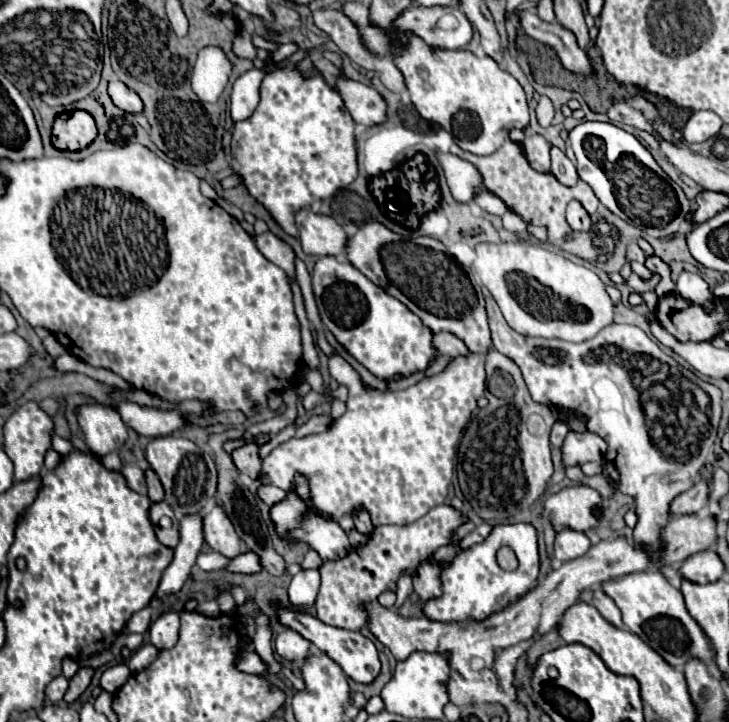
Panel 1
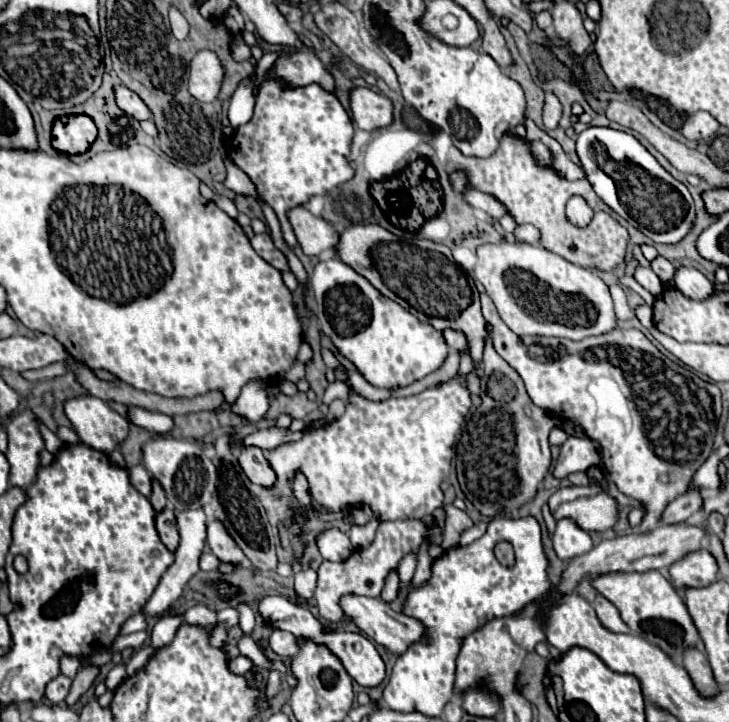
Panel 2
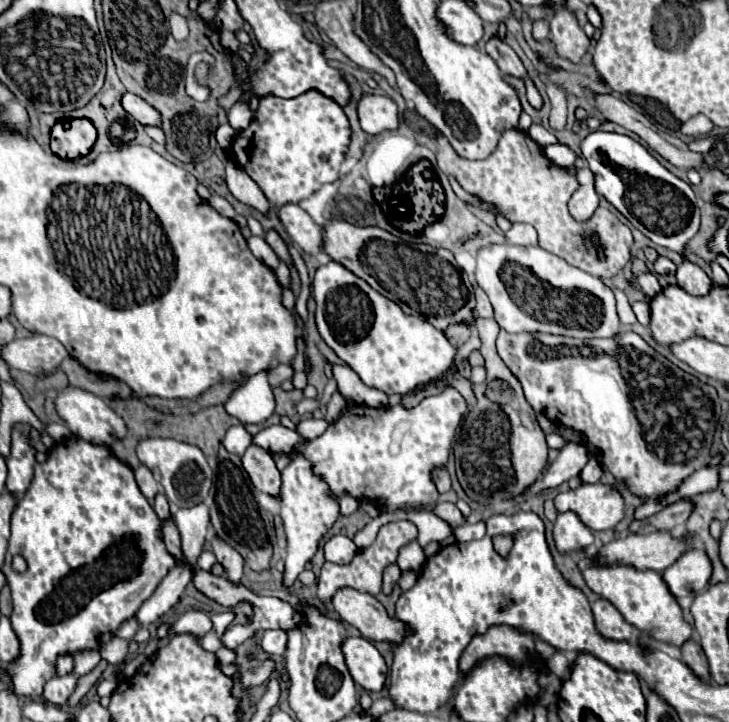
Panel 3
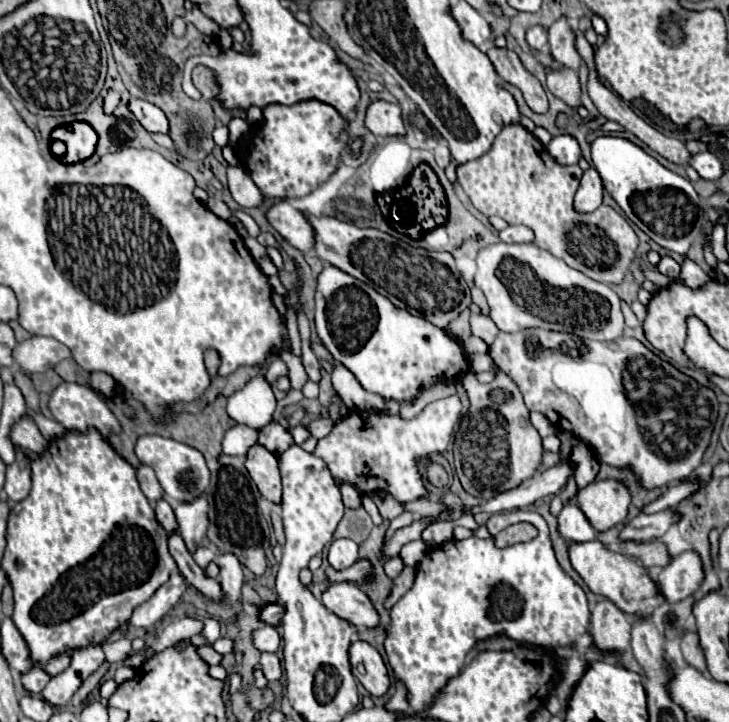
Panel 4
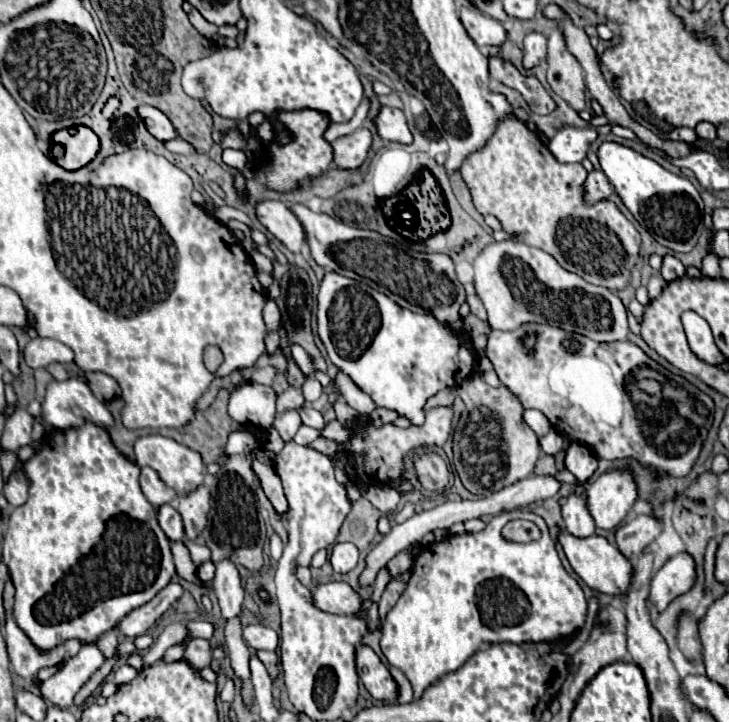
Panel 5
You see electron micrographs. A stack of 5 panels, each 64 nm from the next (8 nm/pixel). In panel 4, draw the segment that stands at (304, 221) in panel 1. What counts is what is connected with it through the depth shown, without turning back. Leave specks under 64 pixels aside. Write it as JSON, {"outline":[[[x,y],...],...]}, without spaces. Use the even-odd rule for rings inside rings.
{"outline":[[[282,200],[272,204],[266,212],[266,218],[272,228],[296,250],[306,252],[312,248],[312,228],[308,228],[308,220],[304,220],[304,214],[292,208],[288,202]]]}

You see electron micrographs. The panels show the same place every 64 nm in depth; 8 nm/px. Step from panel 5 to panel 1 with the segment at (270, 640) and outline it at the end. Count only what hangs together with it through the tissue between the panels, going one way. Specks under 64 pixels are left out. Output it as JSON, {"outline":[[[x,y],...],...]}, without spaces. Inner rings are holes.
{"outline":[[[284,630],[274,638],[274,650],[286,660],[304,660],[304,656],[308,656],[308,652],[312,650],[312,644],[298,632]]]}

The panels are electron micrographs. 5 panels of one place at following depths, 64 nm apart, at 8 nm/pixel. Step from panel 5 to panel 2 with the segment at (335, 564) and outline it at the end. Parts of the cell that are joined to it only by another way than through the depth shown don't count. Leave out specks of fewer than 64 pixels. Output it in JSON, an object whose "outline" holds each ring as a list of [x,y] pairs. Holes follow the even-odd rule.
{"outline":[[[332,528],[328,532],[324,532],[322,536],[318,536],[318,548],[320,548],[320,554],[324,560],[332,560],[332,562],[344,562],[350,558],[354,546],[350,542],[350,538]]]}

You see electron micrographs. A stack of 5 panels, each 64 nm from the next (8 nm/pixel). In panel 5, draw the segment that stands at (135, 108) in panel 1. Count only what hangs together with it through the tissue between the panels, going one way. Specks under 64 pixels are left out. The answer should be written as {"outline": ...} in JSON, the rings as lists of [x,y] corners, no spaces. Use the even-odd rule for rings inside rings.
{"outline":[[[140,106],[138,112],[140,112],[140,116],[144,118],[144,124],[146,124],[148,132],[150,132],[154,138],[158,138],[158,140],[162,140],[162,142],[168,142],[168,140],[178,138],[176,128],[174,128],[172,122],[168,120],[168,116],[166,116],[164,112],[160,112],[158,108]]]}

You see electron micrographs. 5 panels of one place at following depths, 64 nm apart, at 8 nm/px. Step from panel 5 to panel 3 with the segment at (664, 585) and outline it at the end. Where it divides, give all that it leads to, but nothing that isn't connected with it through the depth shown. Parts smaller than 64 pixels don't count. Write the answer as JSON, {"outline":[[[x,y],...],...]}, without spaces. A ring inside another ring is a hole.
{"outline":[[[688,550],[684,552],[672,566],[668,566],[662,574],[670,594],[680,600],[684,596],[698,594],[708,588],[708,580],[712,574],[712,564],[704,550]]]}

